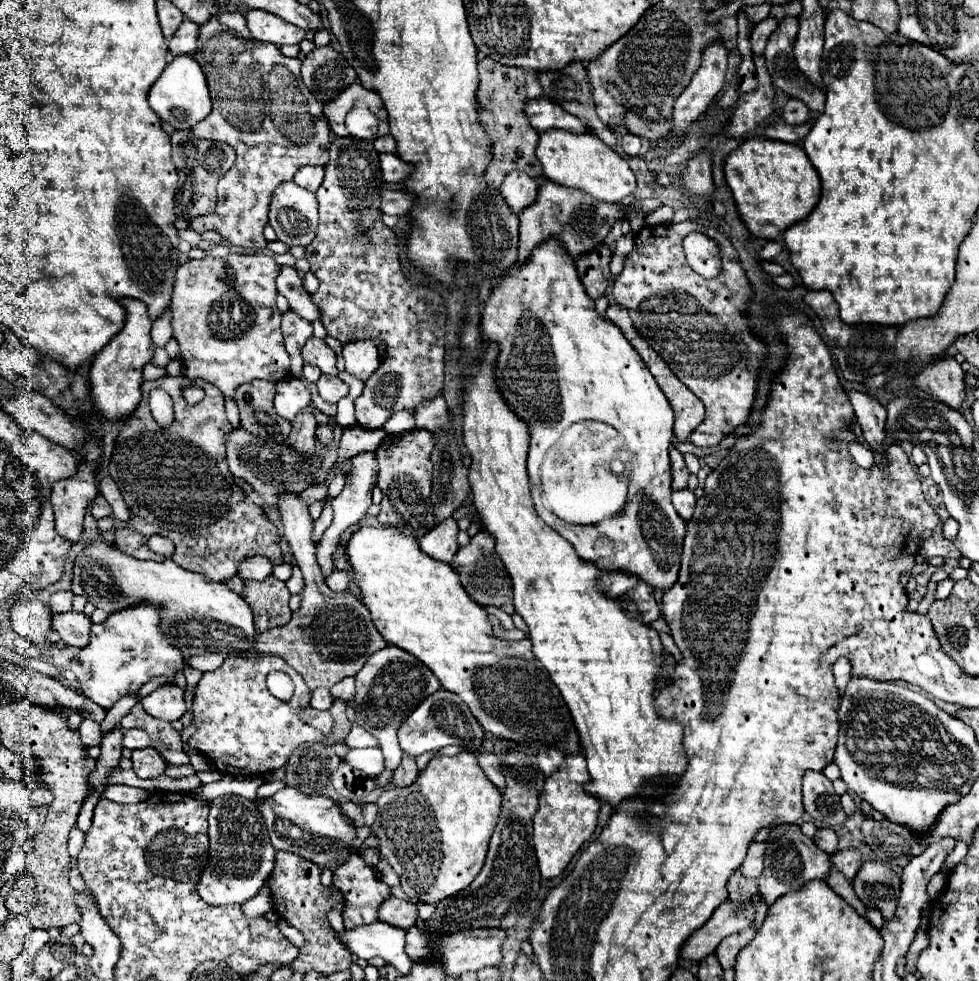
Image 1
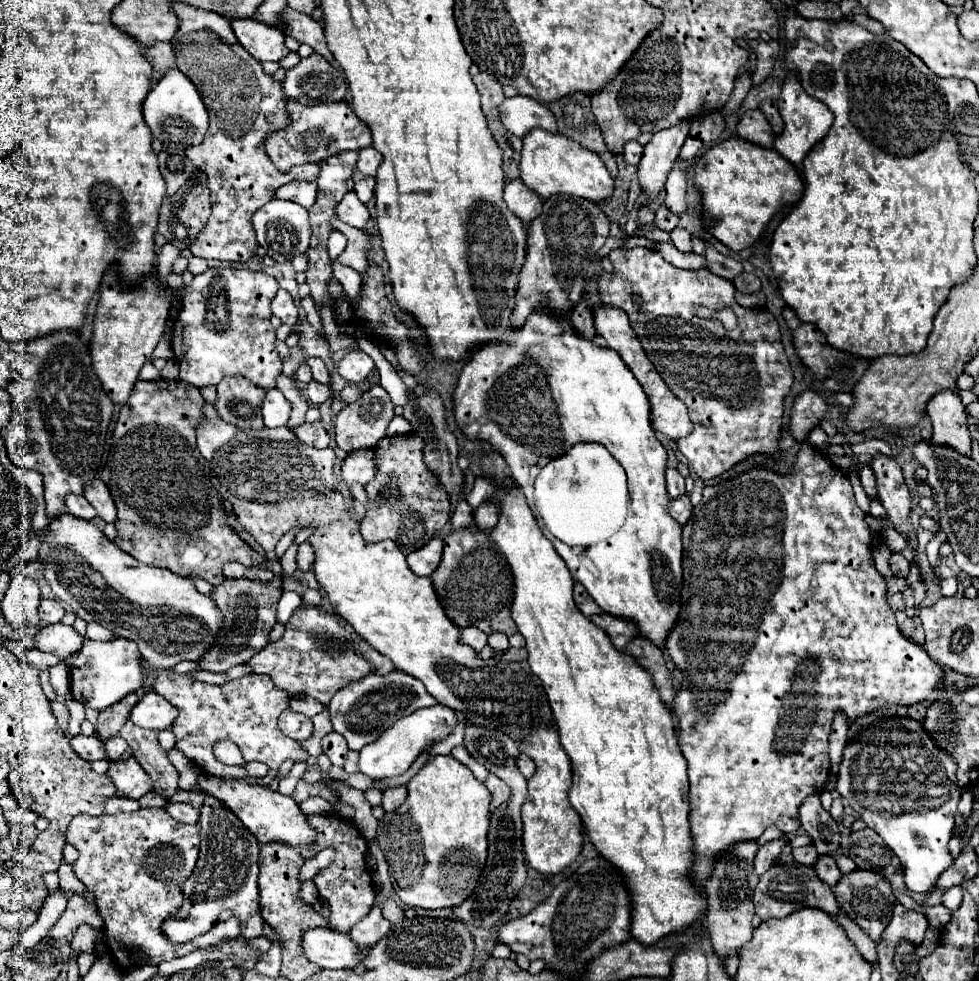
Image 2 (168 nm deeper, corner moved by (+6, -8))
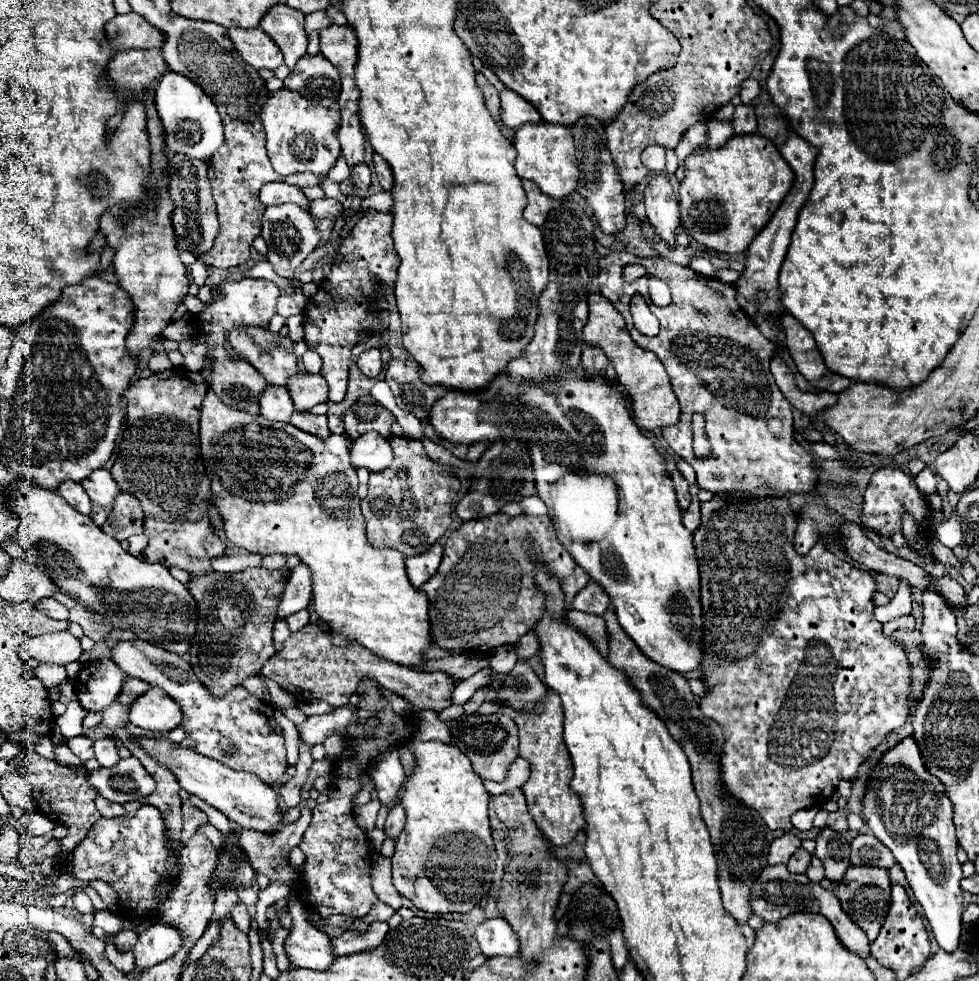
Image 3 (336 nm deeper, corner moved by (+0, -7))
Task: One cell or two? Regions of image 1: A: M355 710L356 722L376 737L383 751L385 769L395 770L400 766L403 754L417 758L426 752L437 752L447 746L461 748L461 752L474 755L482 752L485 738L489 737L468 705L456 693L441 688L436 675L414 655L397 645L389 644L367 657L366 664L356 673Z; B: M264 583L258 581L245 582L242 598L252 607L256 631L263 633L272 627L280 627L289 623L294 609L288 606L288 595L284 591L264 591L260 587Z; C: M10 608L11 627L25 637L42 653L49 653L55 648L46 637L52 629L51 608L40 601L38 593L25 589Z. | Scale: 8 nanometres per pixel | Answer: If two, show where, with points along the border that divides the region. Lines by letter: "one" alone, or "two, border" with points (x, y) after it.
A: two, border (441, 688), (430, 694), (403, 721), (397, 730), (397, 741), (403, 753)
B: one
C: one

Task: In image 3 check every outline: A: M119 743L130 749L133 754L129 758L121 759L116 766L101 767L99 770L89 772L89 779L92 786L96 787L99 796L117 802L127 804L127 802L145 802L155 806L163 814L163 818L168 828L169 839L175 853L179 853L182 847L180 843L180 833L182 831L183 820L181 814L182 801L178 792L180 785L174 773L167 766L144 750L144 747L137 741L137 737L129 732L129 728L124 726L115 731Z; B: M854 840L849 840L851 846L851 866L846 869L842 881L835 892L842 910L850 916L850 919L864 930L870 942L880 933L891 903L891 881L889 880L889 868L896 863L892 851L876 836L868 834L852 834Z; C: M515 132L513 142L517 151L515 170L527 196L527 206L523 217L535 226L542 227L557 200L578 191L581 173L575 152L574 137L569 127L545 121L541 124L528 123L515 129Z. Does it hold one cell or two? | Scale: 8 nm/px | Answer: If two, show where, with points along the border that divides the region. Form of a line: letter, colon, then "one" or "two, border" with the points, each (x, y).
A: two, border (132, 755), (141, 763), (155, 782), (155, 787), (144, 801)
B: two, border (851, 865), (873, 865), (884, 867), (888, 870)
C: two, border (521, 179), (525, 178), (533, 181), (556, 201)

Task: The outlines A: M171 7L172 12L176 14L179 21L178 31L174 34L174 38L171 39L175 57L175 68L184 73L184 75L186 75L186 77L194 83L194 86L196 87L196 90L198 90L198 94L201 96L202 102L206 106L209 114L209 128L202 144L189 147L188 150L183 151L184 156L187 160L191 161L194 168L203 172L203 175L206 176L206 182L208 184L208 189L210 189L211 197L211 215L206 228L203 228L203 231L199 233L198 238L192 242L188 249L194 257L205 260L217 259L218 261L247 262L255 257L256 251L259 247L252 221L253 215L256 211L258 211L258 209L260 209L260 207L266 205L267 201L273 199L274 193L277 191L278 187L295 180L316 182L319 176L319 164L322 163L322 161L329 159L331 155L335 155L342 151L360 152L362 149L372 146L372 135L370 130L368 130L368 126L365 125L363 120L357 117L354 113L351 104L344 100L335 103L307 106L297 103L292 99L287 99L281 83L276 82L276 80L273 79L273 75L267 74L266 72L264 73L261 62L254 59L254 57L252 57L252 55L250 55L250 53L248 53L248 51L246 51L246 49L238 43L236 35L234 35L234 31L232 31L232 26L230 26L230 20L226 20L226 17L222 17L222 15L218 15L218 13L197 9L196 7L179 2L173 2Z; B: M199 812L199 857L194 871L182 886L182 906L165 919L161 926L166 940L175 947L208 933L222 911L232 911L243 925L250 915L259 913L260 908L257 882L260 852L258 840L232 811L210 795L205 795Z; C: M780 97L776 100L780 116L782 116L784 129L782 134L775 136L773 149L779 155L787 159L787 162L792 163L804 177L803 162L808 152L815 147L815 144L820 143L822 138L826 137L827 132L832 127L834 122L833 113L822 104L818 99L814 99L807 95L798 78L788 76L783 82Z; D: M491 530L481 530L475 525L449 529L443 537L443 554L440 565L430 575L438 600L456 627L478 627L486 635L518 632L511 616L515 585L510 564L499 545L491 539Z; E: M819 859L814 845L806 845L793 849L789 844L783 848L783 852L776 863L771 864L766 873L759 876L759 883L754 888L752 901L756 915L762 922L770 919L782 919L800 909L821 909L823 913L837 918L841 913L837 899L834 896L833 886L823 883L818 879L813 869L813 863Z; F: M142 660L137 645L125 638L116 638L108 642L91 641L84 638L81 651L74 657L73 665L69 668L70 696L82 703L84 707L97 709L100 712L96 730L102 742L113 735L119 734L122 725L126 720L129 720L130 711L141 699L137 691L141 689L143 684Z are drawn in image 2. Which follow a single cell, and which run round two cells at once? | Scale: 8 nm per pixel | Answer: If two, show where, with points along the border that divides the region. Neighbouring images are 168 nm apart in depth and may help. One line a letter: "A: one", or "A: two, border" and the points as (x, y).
A: two, border (287, 99), (288, 122), (265, 136), (265, 153), (281, 171), (300, 163), (318, 164)
B: one
C: one
D: one
E: two, border (793, 849), (791, 854), (797, 862), (812, 866)
F: two, border (136, 692), (129, 692), (118, 702), (100, 712)

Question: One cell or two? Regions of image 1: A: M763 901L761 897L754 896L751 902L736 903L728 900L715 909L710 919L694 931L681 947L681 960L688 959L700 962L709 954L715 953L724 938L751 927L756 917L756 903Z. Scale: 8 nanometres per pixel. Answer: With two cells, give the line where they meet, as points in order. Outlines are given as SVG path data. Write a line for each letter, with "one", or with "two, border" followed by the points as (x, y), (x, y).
A: one

